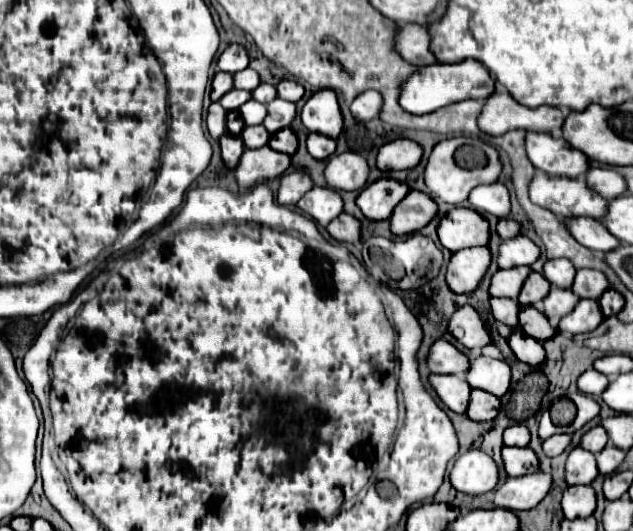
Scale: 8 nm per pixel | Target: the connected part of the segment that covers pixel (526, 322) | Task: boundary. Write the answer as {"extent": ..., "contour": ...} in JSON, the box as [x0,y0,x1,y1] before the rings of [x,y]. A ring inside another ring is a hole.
{"extent":[519,305,557,341],"contour":[[[525,305],[519,309],[519,325],[529,337],[535,337],[539,341],[545,341],[557,333],[557,329],[549,325],[547,317],[543,317],[543,313],[533,305]]]}

